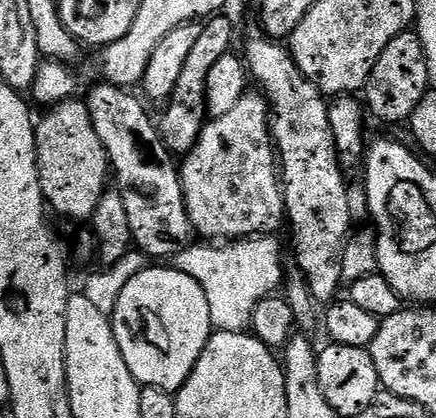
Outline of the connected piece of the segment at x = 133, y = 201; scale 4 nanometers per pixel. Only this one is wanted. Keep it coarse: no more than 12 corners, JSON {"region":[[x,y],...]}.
{"region":[[98,82],[85,102],[137,251],[196,233],[179,165],[147,105]]}

